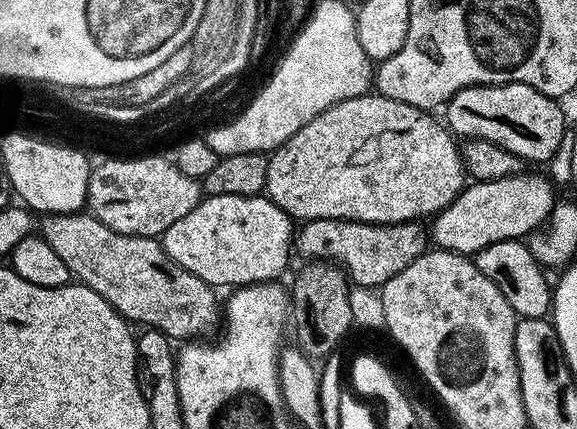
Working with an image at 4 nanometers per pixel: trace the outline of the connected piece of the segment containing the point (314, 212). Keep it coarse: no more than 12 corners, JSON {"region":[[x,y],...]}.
{"region":[[369,92],[271,151],[289,219],[393,226],[465,189],[457,139]]}

